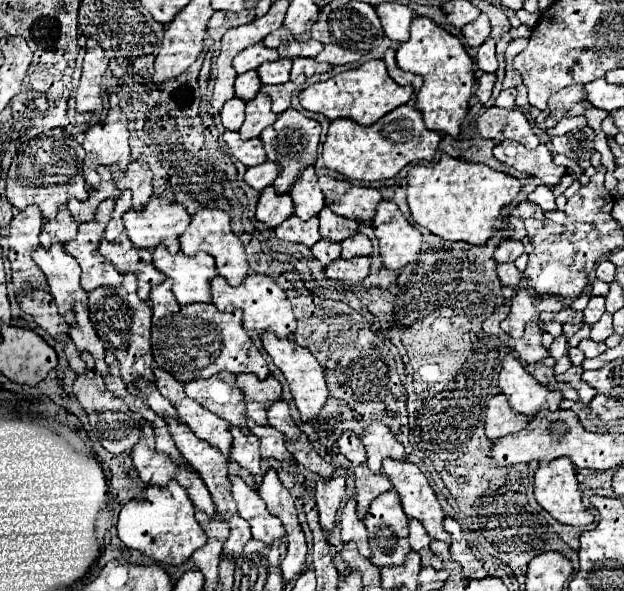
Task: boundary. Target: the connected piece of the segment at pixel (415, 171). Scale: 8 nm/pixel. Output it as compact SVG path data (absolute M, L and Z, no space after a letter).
M443 154L437 164L415 164L407 174L407 204L413 220L445 240L485 244L497 228L501 208L519 194L519 178L485 164Z

